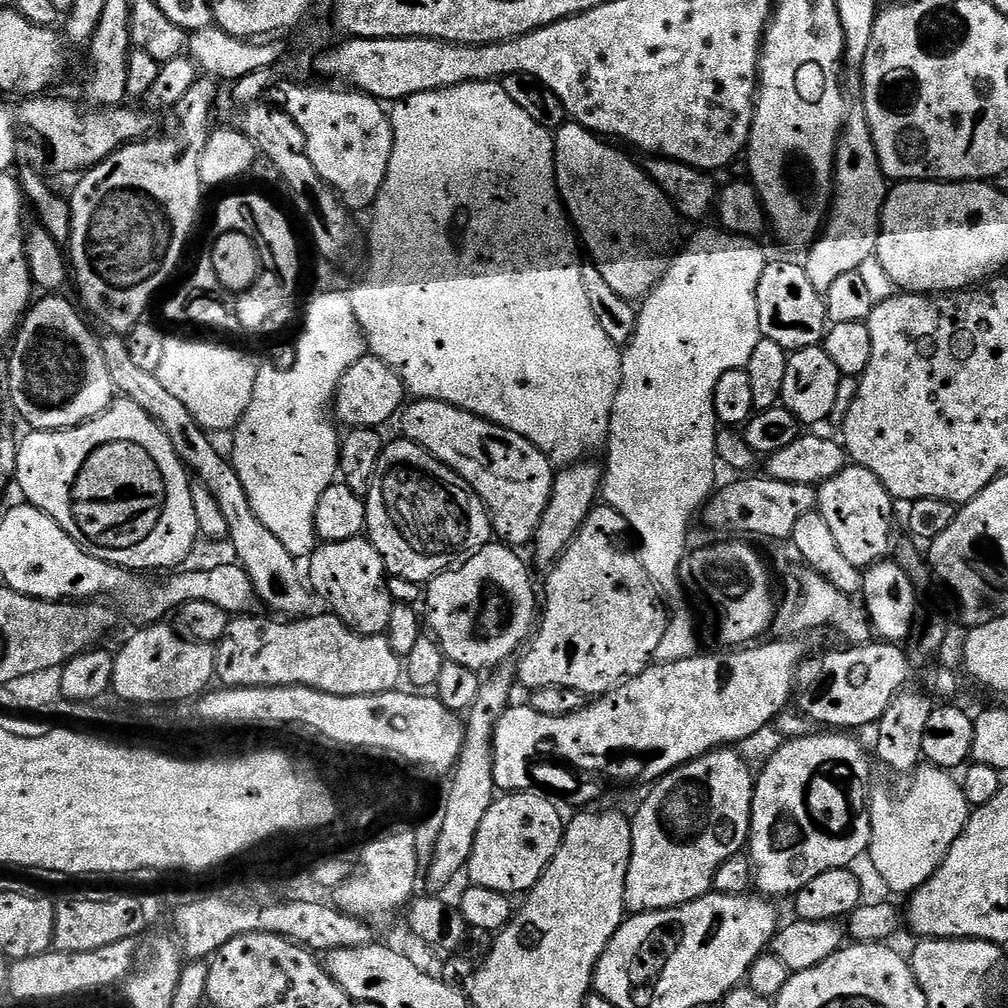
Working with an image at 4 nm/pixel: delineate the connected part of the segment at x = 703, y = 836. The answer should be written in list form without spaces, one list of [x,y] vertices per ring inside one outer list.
[[[713,750],[651,785],[652,793],[640,804],[632,826],[632,857],[626,874],[624,907],[629,913],[659,912],[689,904],[712,891],[714,874],[726,858],[745,851],[752,830],[754,772],[736,750]]]

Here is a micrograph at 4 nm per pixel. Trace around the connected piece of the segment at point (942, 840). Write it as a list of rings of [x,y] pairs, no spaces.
[[[920,766],[901,800],[895,800],[888,792],[871,793],[872,840],[867,852],[893,894],[911,894],[921,888],[938,871],[950,846],[964,833],[970,806],[961,781],[952,776],[955,775],[943,768]]]

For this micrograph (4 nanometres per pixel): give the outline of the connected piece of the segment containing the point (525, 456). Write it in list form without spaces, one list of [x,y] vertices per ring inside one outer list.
[[[413,399],[399,420],[403,439],[425,448],[480,495],[488,506],[495,535],[505,545],[520,550],[523,544],[535,541],[536,527],[552,497],[554,479],[554,465],[538,446],[522,438],[522,434],[514,434],[514,430],[491,424],[441,400]]]

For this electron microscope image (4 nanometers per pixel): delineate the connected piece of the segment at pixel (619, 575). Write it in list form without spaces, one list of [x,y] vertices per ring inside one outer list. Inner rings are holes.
[[[607,506],[593,508],[578,535],[563,556],[551,565],[549,572],[552,573],[544,592],[542,588],[542,619],[527,645],[528,653],[526,648],[519,657],[521,685],[524,683],[528,690],[569,688],[585,697],[599,698],[649,668],[662,642],[662,634],[668,629],[670,613],[660,601],[660,592],[656,589],[659,587],[642,566],[637,549],[630,543],[628,523],[618,510]]]

